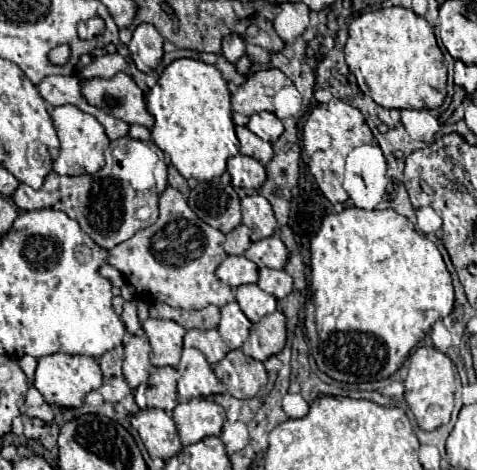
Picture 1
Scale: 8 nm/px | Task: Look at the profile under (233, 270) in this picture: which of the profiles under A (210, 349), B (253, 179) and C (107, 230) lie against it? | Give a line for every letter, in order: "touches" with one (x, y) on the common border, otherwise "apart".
A: apart
B: apart
C: apart

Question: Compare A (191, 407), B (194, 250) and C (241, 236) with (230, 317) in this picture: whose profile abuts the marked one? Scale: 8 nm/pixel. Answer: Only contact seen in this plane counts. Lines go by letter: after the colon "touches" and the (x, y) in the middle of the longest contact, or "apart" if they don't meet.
A: apart
B: touches (227, 303)
C: apart

